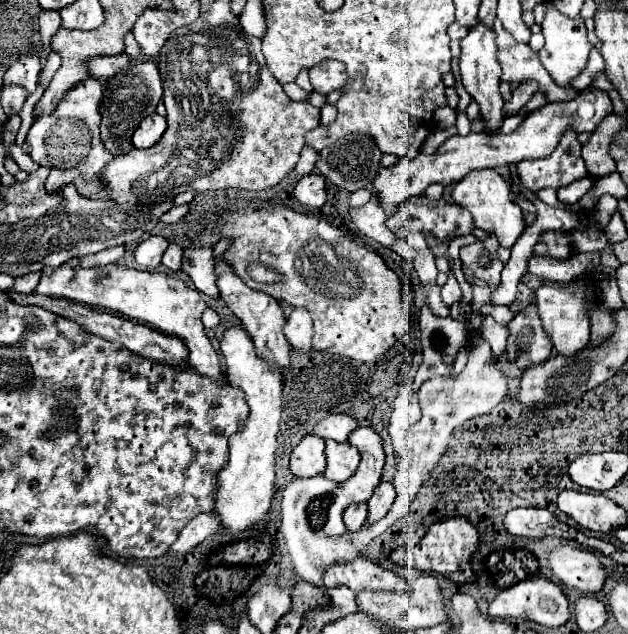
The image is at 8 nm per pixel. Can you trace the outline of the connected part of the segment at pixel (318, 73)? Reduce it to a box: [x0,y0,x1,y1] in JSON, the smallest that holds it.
[310,60,346,96]

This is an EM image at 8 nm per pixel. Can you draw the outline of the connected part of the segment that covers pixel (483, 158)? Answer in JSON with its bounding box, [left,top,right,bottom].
[372,88,612,206]

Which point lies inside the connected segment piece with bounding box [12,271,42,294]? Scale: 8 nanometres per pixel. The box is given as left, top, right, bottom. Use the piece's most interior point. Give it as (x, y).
(26, 284)

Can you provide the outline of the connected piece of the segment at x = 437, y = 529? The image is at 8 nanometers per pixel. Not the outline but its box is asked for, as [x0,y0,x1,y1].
[392,516,480,584]

